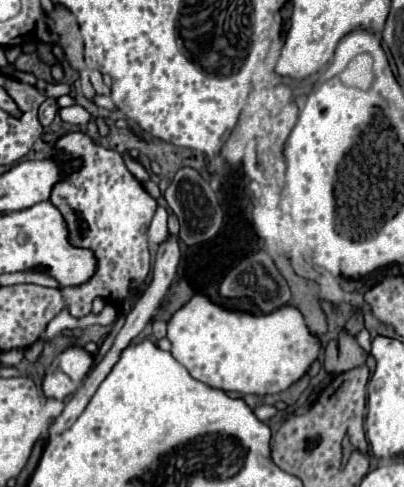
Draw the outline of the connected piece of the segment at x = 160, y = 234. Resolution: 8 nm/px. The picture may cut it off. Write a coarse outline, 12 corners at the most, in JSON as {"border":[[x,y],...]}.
{"border":[[158,206],[150,224],[150,240],[162,244],[168,238],[168,212]]}

